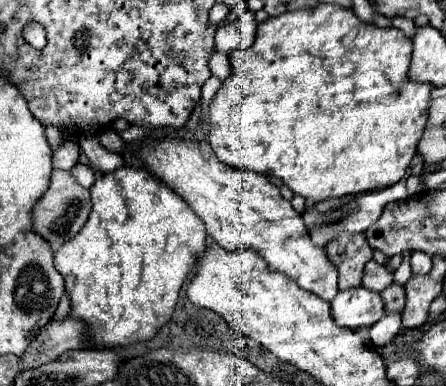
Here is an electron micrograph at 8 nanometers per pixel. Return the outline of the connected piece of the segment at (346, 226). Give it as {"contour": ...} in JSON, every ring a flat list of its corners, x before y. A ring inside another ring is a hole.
{"contour":[[404,180,392,184,392,188,382,188,382,190,368,190,368,192,360,192,360,194,350,194,350,196,340,196,340,198,330,198,330,200,322,200,314,206,310,206,302,218,306,228,310,230,312,242,326,248,326,244,330,240,334,240,336,236,340,236,342,232,364,232,368,230,382,214,384,206,388,202,394,200,404,200,408,196,406,192,406,184]]}

